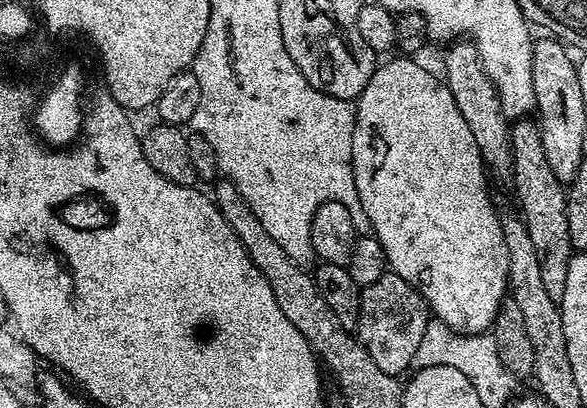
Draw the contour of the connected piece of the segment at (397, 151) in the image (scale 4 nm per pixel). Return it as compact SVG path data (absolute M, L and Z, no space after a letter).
M397 57L386 65L378 64L360 97L355 101L357 118L353 128L353 182L365 212L365 220L372 236L379 239L385 252L385 260L392 272L400 275L419 297L428 305L428 312L438 322L445 324L457 334L484 334L492 326L501 302L506 300L509 288L509 260L507 259L507 243L503 243L503 227L499 209L493 206L489 198L489 185L485 182L487 170L481 159L479 147L475 147L475 135L471 135L471 127L467 127L467 119L459 115L459 107L455 107L455 99L448 85L440 76L428 73L417 61L408 61L405 57Z

